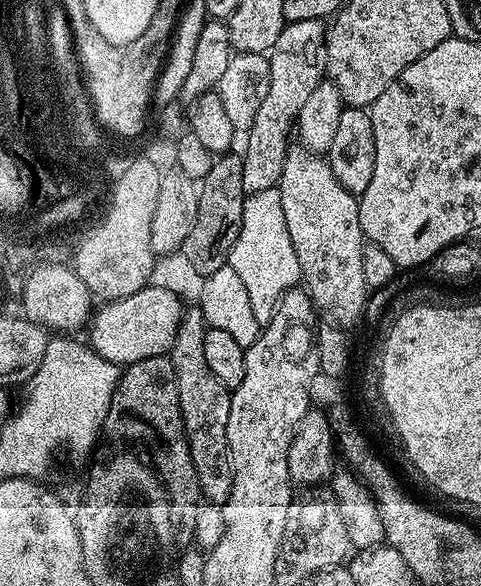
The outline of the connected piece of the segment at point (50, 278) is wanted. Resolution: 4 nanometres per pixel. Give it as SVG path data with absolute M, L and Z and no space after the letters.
M41 262L39 266L27 272L23 291L18 295L18 300L24 306L23 318L52 333L76 333L72 331L78 330L80 326L81 330L94 311L92 292L71 266L48 262Z

